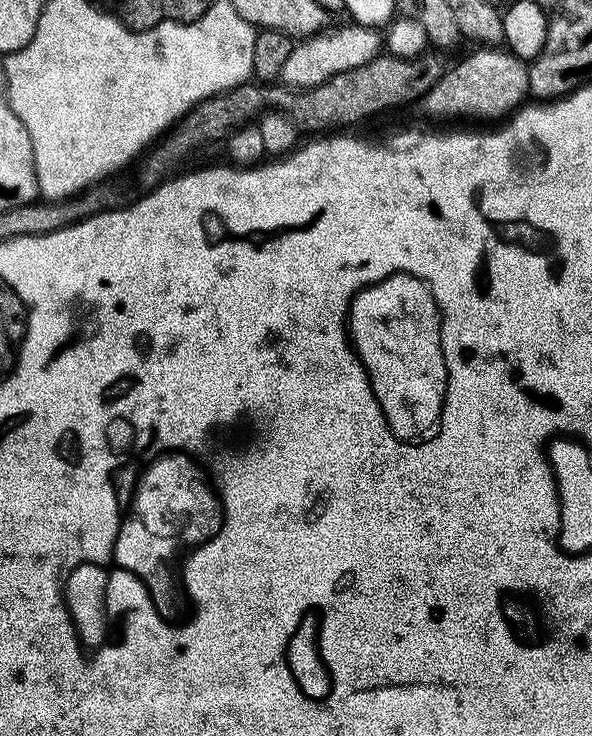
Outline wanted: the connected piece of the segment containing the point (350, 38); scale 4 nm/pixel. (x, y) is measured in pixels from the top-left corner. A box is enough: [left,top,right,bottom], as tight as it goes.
[279,22,382,88]

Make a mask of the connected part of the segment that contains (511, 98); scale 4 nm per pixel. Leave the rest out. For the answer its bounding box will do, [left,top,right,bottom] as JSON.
[422,46,530,122]

